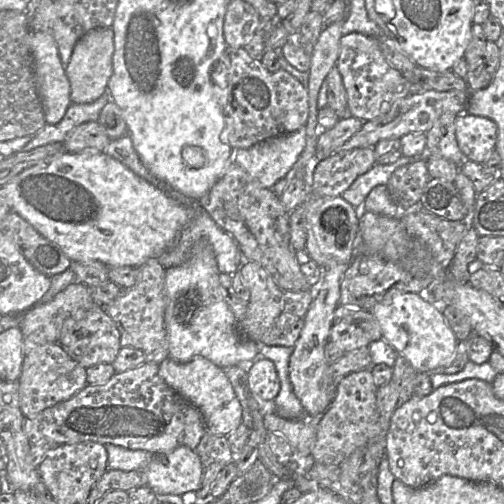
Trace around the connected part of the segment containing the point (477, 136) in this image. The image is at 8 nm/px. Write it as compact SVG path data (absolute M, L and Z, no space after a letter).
M465 112L457 115L455 129L464 160L483 163L490 158L498 137L497 124L492 119Z

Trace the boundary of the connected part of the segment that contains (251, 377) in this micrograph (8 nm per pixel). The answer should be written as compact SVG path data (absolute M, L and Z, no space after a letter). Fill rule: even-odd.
M257 361L248 372L248 389L253 397L274 402L280 391L280 379L273 361Z

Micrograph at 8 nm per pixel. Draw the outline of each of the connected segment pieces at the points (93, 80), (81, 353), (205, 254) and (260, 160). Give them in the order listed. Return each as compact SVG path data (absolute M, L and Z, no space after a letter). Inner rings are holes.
M111 27L96 28L76 43L71 59L65 67L70 83L70 99L75 104L92 103L107 91L113 73L114 32Z
M95 305L80 320L66 319L61 329L58 344L71 358L86 369L100 363L112 364L121 348L119 330L105 311L105 307L101 305Z
M196 244L190 258L180 266L166 269L165 327L168 338L169 357L187 363L195 356L202 356L224 369L229 366L247 365L260 352L260 345L239 333L238 321L222 295L220 271L213 249L209 244Z
M306 127L262 141L247 149L234 150L233 162L241 166L249 175L265 188L273 187L284 179L293 168L306 146Z

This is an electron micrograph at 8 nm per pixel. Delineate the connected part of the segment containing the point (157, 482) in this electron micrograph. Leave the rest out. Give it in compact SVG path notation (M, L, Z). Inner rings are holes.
M180 446L168 453L154 454L144 469L146 485L155 494L194 496L202 483L205 467L196 451Z

